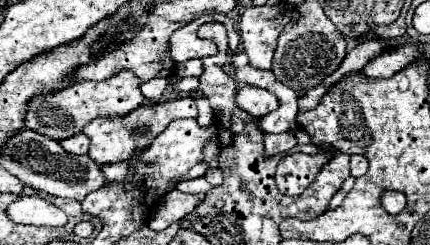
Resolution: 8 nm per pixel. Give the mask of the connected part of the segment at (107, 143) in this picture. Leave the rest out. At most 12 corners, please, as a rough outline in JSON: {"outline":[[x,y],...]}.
{"outline":[[193,97],[97,117],[83,127],[89,157],[121,163],[177,117],[197,117]]}

